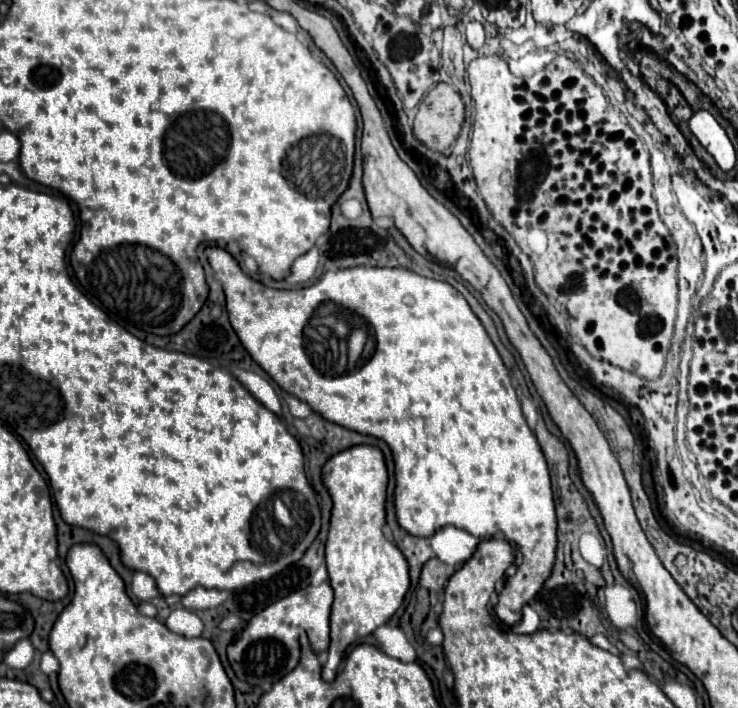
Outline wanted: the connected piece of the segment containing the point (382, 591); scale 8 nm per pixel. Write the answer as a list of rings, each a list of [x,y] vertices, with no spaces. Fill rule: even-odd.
[[[352,446],[324,464],[322,478],[334,500],[326,542],[326,564],[334,588],[332,642],[322,676],[326,682],[334,682],[346,650],[384,626],[402,606],[410,588],[410,572],[404,554],[382,534],[388,488],[388,468],[382,450],[376,446]]]

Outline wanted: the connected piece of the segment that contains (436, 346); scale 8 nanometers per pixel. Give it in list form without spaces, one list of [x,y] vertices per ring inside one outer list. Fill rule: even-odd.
[[[208,248],[206,256],[208,256],[208,262],[210,262],[212,270],[218,274],[218,278],[224,286],[226,310],[228,310],[228,316],[230,316],[230,324],[236,330],[236,334],[238,334],[240,342],[244,344],[244,348],[248,350],[248,354],[254,358],[254,362],[260,364],[262,370],[266,374],[270,374],[270,378],[282,390],[286,390],[292,396],[306,402],[314,412],[318,412],[328,422],[340,424],[340,426],[344,426],[348,430],[356,430],[360,434],[376,436],[376,438],[384,440],[386,444],[390,444],[392,454],[394,454],[394,462],[396,462],[396,490],[394,490],[396,518],[398,518],[398,524],[402,524],[402,528],[406,528],[406,532],[410,532],[412,536],[430,538],[442,526],[456,526],[456,528],[462,528],[462,530],[470,532],[472,536],[478,536],[478,538],[492,538],[494,534],[504,534],[506,540],[510,540],[510,542],[514,542],[522,548],[524,562],[520,564],[518,572],[506,582],[506,586],[504,586],[504,590],[498,598],[498,604],[494,608],[498,618],[504,624],[508,624],[508,626],[518,624],[522,620],[524,604],[528,604],[540,592],[540,588],[544,586],[544,582],[548,580],[548,576],[552,574],[552,568],[554,568],[556,544],[558,544],[558,540],[556,540],[556,530],[558,530],[556,504],[554,504],[554,494],[552,494],[552,484],[550,484],[550,470],[548,470],[546,458],[542,456],[542,448],[540,448],[534,432],[528,428],[526,418],[522,416],[522,408],[520,408],[516,390],[512,386],[508,368],[504,366],[496,346],[492,344],[490,336],[486,334],[486,330],[484,330],[482,322],[478,320],[478,316],[472,312],[466,298],[454,286],[450,286],[448,282],[440,282],[440,280],[434,280],[434,278],[424,278],[424,276],[414,274],[412,270],[406,270],[406,268],[346,268],[346,270],[326,272],[314,286],[308,286],[308,288],[274,290],[274,288],[268,288],[268,286],[252,280],[250,276],[246,276],[242,272],[242,268],[238,266],[236,258],[230,256],[226,250]],[[352,316],[362,316],[362,320],[366,320],[366,326],[354,322]],[[366,328],[368,328],[368,346],[362,350],[358,360],[348,362],[346,342],[350,340],[350,334],[356,332],[356,330],[362,330],[366,334]]]

